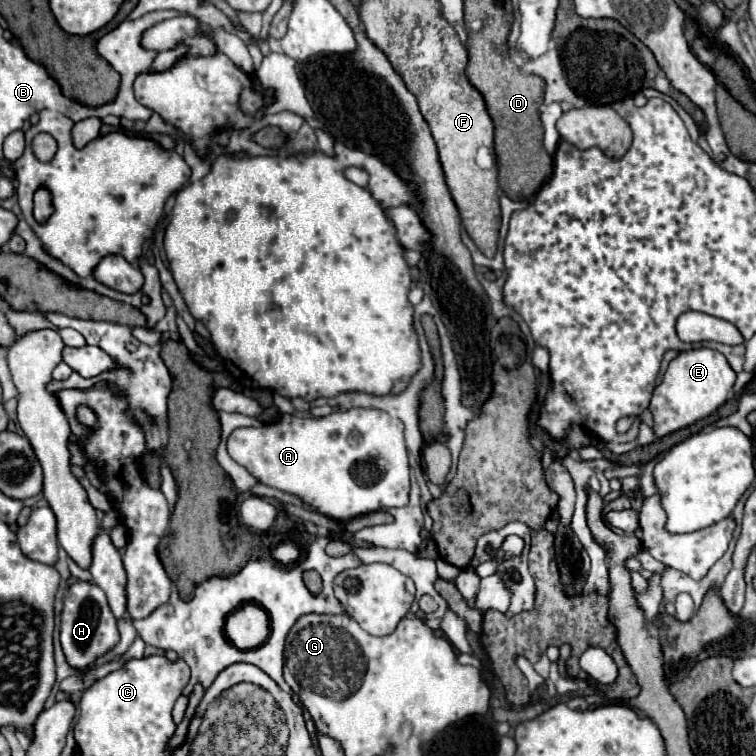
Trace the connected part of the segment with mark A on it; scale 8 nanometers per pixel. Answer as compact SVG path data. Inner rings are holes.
M351 408L345 412L331 412L321 418L299 418L281 414L272 423L259 427L237 428L227 438L229 456L245 466L259 482L293 492L303 504L313 506L317 512L345 522L355 516L375 512L379 508L405 506L409 502L409 460L403 440L403 422L375 408Z

